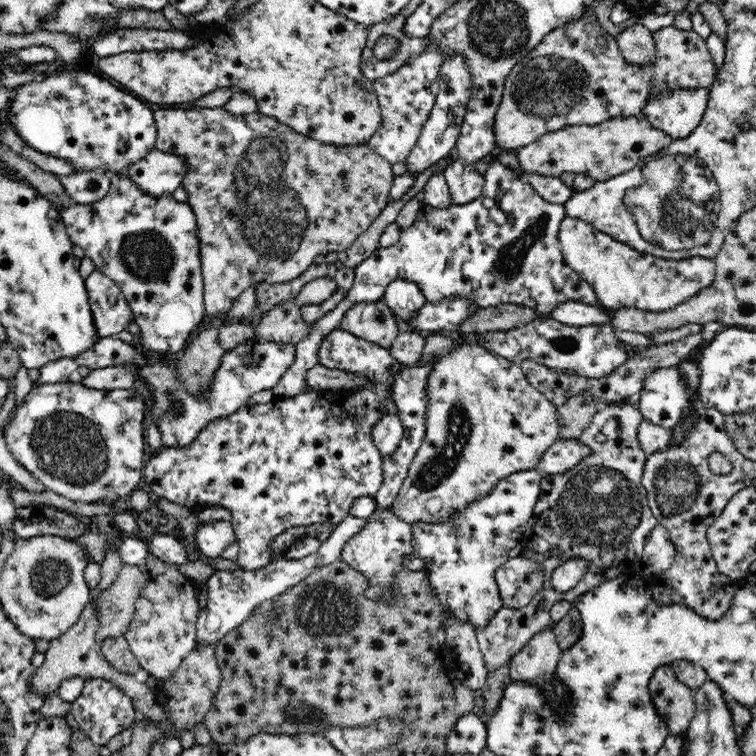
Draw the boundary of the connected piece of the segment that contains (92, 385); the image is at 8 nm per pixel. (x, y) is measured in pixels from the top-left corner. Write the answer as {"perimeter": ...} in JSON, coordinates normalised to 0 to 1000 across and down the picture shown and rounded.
{"perimeter":[[[180,481],[144,485],[120,491],[114,500],[102,500],[111,512],[124,516],[175,515],[180,499]]]}

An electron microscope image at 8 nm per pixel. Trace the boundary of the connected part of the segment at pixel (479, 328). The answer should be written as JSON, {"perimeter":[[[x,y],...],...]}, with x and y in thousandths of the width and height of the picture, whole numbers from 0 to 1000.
{"perimeter":[[[661,402],[653,407],[634,407],[608,431],[608,439],[624,442],[664,439],[664,437],[696,431],[710,419],[712,415],[706,409],[683,402]]]}

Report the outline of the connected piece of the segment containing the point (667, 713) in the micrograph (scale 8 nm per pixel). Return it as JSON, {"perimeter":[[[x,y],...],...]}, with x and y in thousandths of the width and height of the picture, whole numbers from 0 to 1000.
{"perimeter":[[[885,880],[868,885],[860,898],[858,911],[868,942],[882,952],[885,971],[907,968],[918,950],[915,911],[897,899]]]}

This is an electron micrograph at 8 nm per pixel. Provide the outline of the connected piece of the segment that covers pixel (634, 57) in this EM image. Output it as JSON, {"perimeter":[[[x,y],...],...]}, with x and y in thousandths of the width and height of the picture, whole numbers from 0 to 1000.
{"perimeter":[[[836,29],[815,48],[823,74],[841,87],[852,87],[865,82],[868,77],[868,60],[865,60],[864,42],[847,30]]]}

